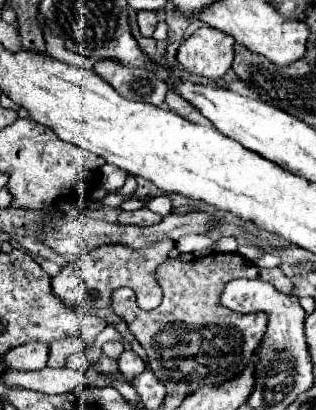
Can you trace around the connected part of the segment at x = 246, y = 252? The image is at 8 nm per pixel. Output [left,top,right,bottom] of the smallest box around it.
[238,245,264,261]

